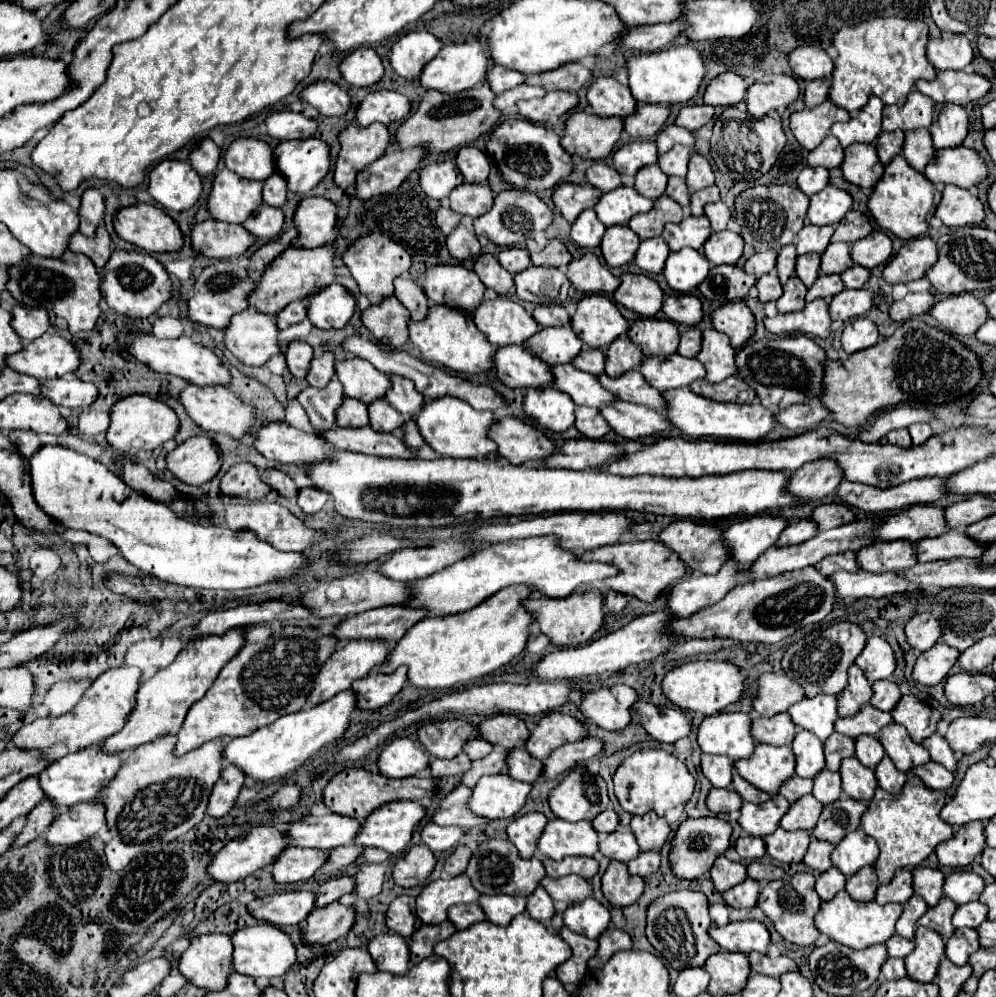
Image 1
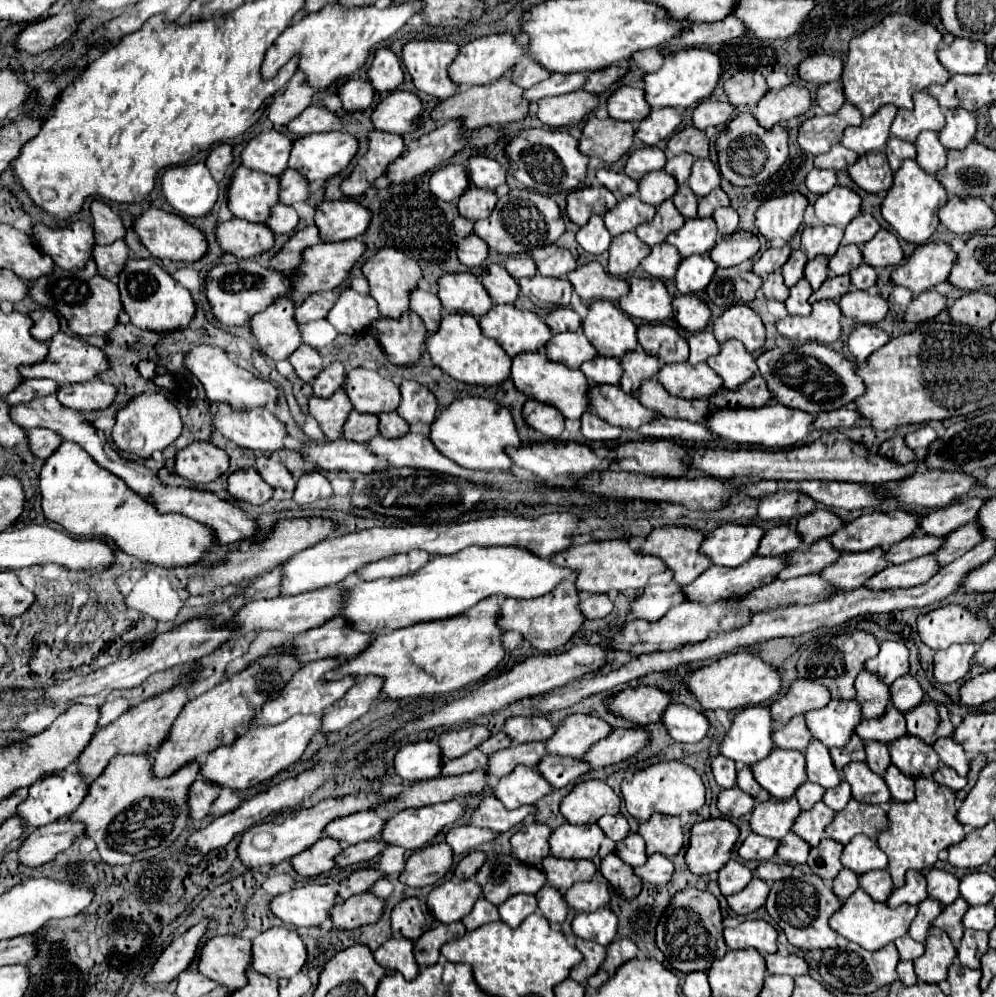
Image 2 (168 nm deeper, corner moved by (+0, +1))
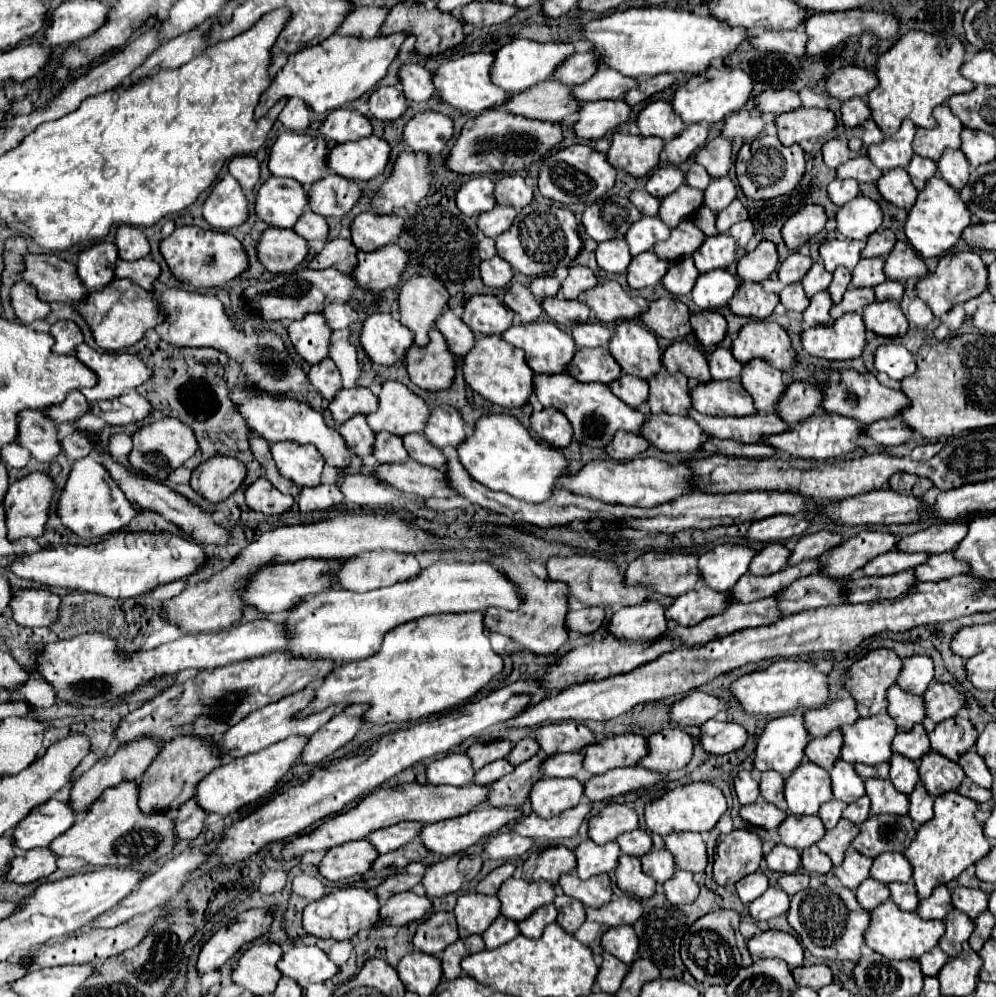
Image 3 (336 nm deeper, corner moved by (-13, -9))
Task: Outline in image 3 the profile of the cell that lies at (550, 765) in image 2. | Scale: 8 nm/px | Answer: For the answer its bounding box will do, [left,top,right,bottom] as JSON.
[583,766,661,802]

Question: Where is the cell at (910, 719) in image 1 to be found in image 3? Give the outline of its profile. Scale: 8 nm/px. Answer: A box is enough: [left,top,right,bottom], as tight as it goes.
[929,718,977,762]

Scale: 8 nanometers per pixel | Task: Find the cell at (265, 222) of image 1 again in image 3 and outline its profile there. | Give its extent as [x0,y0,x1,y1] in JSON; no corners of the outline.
[293,210,327,240]

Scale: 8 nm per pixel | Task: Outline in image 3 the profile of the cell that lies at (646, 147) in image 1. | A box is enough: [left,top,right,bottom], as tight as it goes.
[645,166,685,198]

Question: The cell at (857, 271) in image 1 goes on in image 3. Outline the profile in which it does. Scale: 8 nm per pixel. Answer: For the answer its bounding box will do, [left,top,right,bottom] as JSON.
[875,280,903,300]

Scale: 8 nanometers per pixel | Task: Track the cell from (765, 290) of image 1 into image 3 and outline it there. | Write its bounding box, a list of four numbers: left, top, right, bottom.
[781,282,809,312]

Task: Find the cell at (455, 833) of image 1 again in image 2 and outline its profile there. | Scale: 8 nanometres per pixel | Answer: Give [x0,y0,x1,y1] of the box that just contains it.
[446,826,496,854]

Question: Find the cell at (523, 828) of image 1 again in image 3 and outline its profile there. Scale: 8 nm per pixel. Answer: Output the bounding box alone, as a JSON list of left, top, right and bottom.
[523,846,575,884]

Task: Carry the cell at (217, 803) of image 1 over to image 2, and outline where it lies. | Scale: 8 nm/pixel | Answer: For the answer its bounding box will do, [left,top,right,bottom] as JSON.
[188,778,220,820]

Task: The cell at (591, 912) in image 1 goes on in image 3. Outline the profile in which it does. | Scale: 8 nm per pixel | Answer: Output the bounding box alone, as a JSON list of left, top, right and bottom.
[601,926,639,964]

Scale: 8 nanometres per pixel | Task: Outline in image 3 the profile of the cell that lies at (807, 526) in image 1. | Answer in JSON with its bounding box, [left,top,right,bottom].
[749,544,791,576]

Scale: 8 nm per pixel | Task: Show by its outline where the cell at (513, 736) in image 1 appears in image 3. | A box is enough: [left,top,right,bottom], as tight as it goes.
[535,722,593,756]

